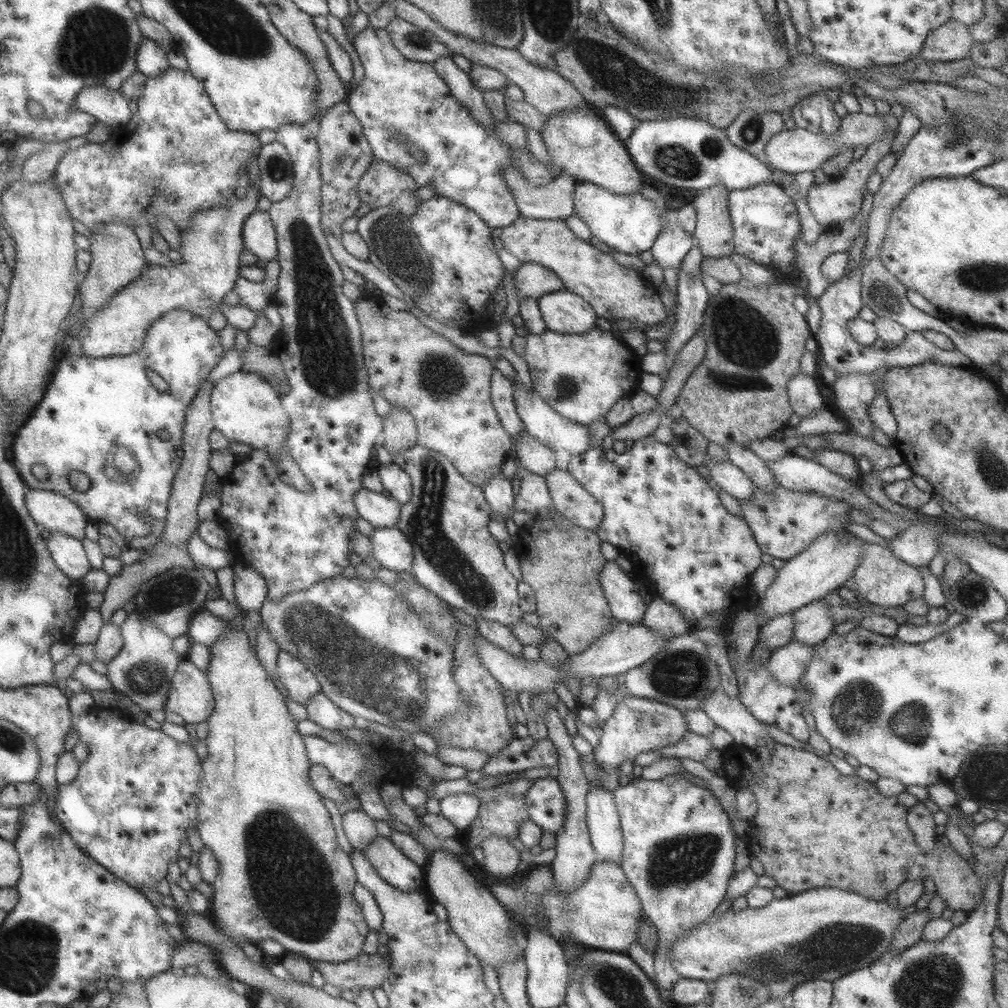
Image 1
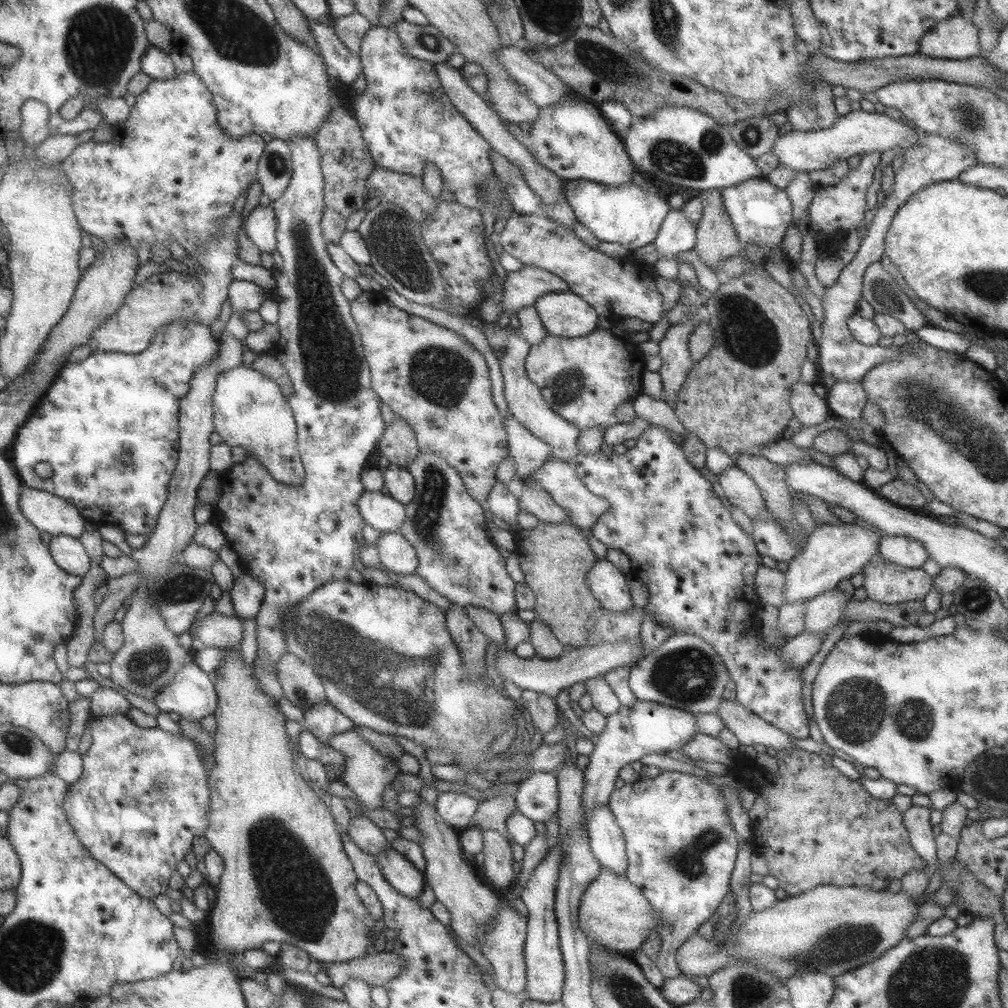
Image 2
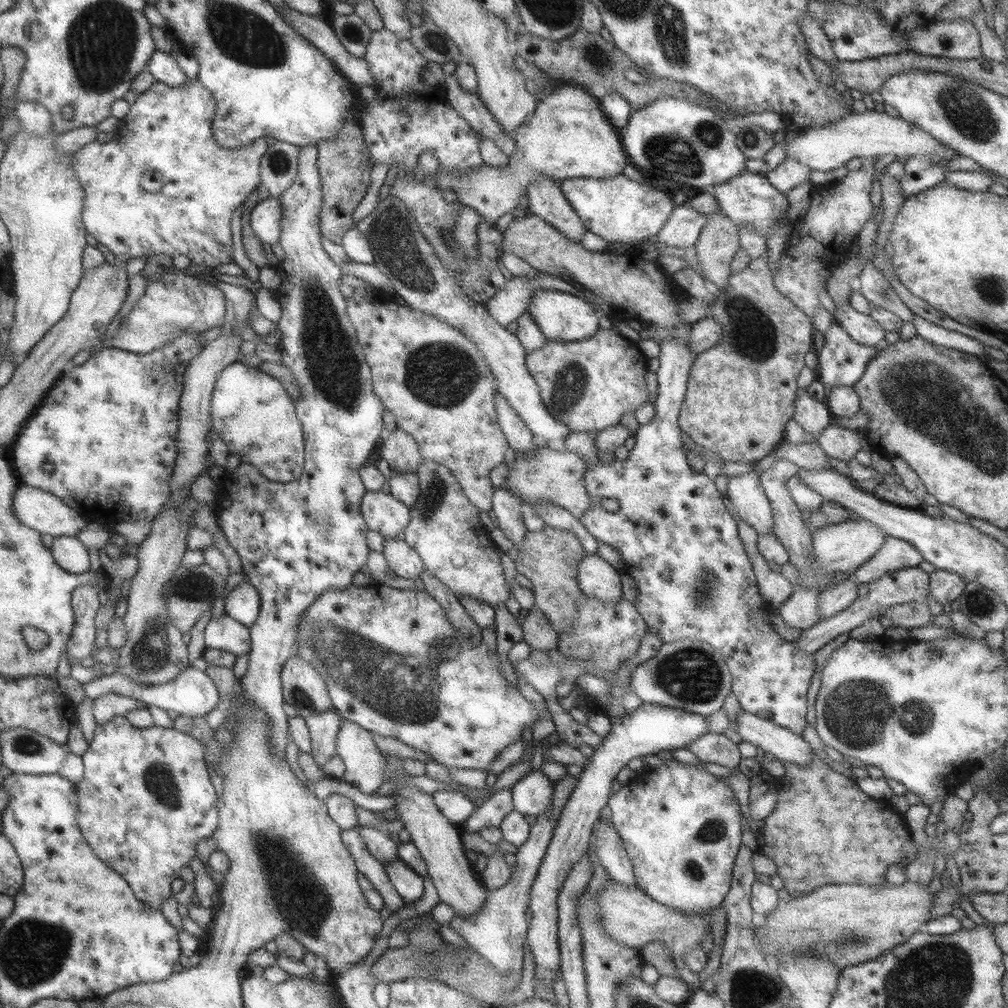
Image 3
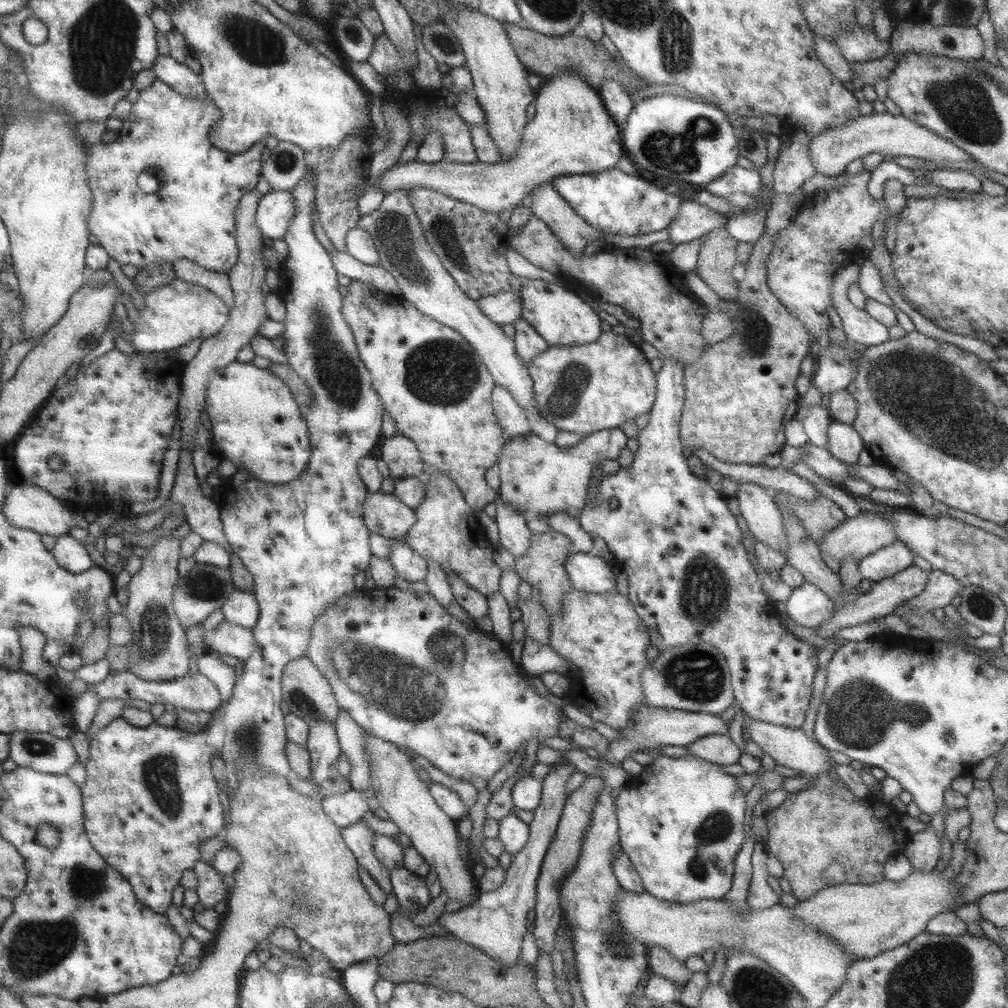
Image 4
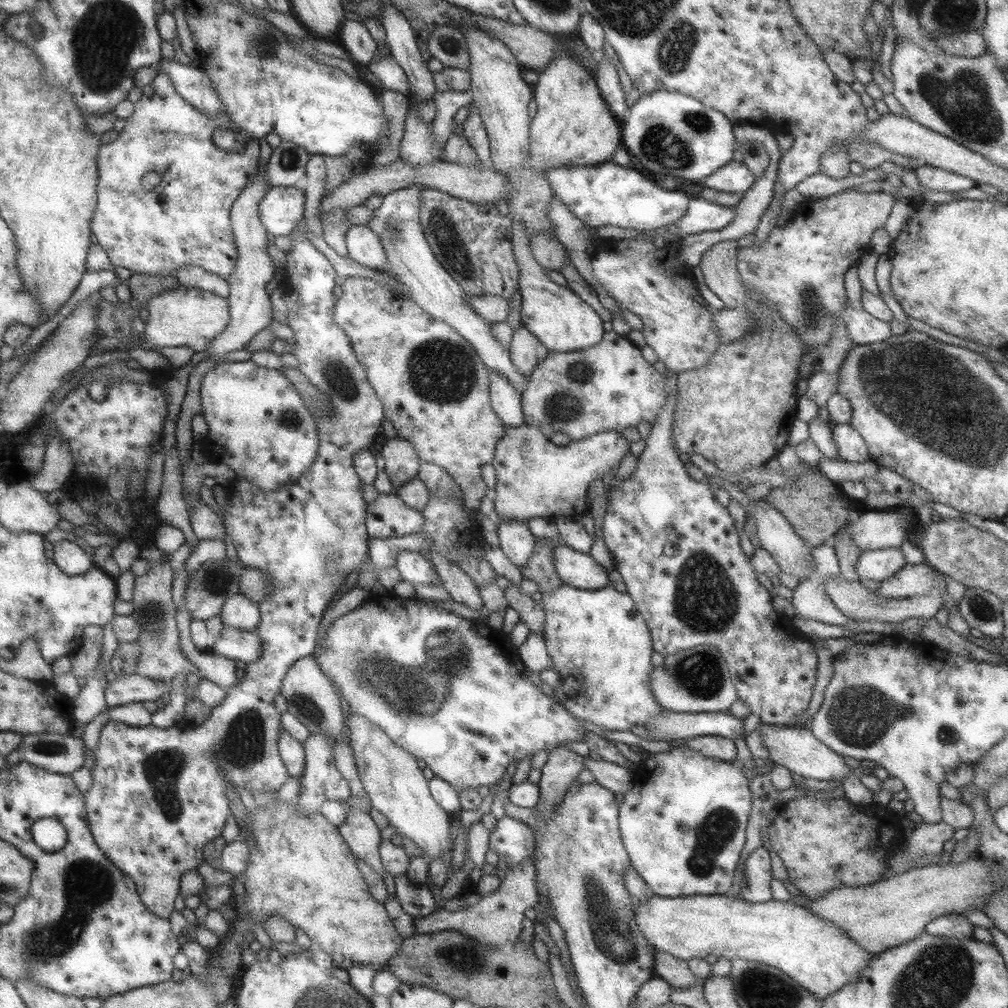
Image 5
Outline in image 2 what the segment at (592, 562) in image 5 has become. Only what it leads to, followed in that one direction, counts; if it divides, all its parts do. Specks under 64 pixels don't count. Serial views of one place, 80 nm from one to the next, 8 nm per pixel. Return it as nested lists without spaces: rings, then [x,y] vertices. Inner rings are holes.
[[[606,558],[594,561],[586,573],[592,596],[595,596],[601,606],[607,611],[628,612],[634,607],[630,589],[626,583],[626,575]]]

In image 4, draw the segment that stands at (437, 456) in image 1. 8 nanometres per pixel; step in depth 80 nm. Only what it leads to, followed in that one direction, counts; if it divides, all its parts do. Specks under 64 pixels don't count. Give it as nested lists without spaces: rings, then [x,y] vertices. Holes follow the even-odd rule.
[[[424,465],[423,473],[427,475],[424,479],[425,499],[415,509],[417,521],[406,534],[408,544],[414,552],[428,560],[430,565],[438,563],[446,574],[455,572],[475,591],[486,596],[499,591],[502,571],[493,559],[496,545],[488,539],[476,512],[465,501],[458,485],[440,469]]]

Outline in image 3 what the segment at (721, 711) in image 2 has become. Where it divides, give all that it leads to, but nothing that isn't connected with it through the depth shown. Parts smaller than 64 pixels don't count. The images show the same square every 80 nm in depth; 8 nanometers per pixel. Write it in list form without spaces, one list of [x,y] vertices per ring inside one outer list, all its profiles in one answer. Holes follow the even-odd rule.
[[[743,710],[737,718],[736,732],[744,742],[759,746],[774,758],[798,766],[807,766],[813,758],[814,751],[801,734],[774,724]]]

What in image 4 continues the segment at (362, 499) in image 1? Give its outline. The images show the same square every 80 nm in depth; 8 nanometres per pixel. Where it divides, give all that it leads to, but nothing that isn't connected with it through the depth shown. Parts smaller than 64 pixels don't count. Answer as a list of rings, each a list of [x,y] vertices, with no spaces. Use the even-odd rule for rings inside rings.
[[[377,491],[366,497],[364,503],[364,520],[371,534],[380,534],[386,538],[406,536],[412,525],[417,521],[416,511],[404,504],[394,494]]]

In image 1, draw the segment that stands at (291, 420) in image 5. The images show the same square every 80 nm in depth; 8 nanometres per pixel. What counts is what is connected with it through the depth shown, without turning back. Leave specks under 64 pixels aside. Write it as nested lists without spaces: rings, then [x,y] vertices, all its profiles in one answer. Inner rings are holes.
[[[240,370],[220,380],[211,390],[211,408],[214,426],[229,442],[243,442],[253,449],[265,450],[275,460],[280,481],[310,494],[311,483],[300,470],[292,455],[283,451],[286,437],[290,432],[291,420],[282,408],[281,394],[254,372]]]

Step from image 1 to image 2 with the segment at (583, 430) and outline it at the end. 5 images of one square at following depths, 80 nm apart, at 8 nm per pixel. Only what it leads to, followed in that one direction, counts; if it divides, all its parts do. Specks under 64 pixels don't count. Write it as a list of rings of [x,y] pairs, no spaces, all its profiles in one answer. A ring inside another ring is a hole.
[[[460,305],[455,310],[456,316],[462,318],[478,317],[484,321],[484,335],[488,338],[488,343],[494,354],[500,356],[500,369],[502,377],[504,377],[504,397],[510,408],[510,413],[520,421],[534,436],[548,444],[552,448],[552,457],[557,457],[562,460],[570,460],[579,453],[577,448],[577,438],[580,437],[581,430],[571,422],[562,419],[542,397],[540,388],[528,378],[525,370],[525,361],[530,351],[530,343],[524,340],[516,331],[510,328],[502,328],[498,322],[494,321],[487,323],[479,314],[479,308],[472,305]],[[500,352],[502,355],[500,355]]]

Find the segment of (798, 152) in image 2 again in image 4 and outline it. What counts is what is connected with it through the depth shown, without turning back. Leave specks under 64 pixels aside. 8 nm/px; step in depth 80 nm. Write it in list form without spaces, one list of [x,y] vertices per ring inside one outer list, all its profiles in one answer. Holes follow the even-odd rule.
[[[873,111],[871,115],[862,115],[860,118],[847,122],[836,128],[829,128],[826,133],[816,135],[810,139],[809,148],[811,161],[818,173],[826,176],[836,176],[846,170],[846,166],[862,158],[866,154],[878,153],[887,158],[894,156],[914,156],[922,158],[928,165],[938,168],[951,168],[968,171],[978,178],[986,178],[982,169],[977,165],[977,160],[971,157],[950,140],[930,132],[927,128],[919,125],[915,120],[910,120],[904,115],[892,115],[890,113],[878,113]]]

